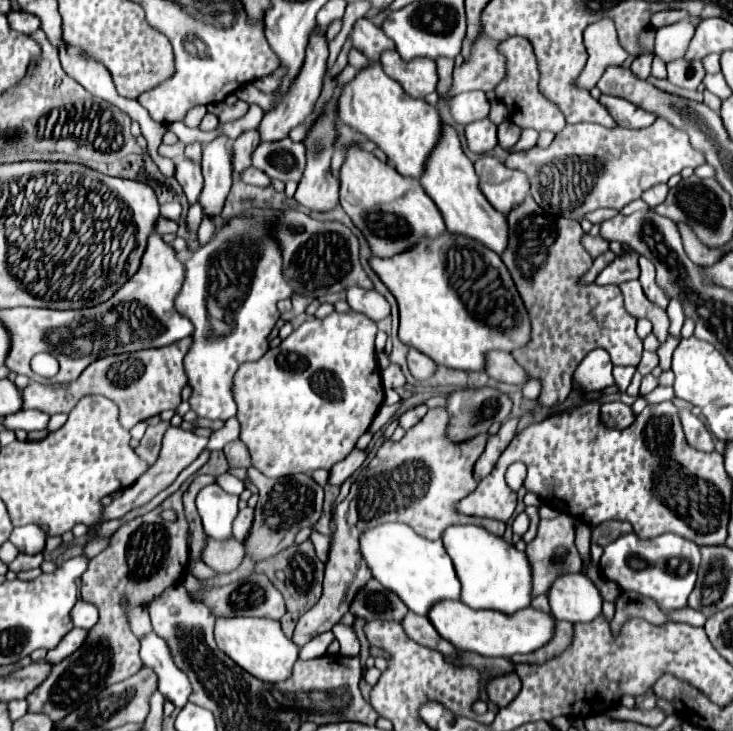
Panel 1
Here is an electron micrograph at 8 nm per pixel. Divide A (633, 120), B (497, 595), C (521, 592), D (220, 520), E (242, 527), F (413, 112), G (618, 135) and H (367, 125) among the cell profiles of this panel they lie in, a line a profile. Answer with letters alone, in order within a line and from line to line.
A
B C
D
E
F H
G

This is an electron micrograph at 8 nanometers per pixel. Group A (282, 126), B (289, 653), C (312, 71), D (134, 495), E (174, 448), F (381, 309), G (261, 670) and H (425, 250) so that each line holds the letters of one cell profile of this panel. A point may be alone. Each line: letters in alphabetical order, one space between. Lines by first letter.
A C
B G
D E
F
H

